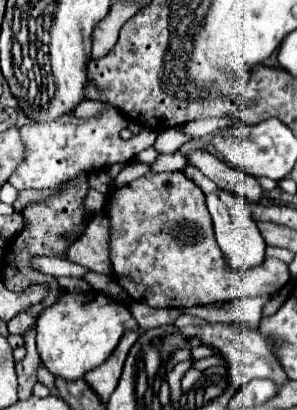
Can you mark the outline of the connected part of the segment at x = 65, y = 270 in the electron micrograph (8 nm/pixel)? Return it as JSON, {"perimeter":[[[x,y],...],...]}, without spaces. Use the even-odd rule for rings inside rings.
{"perimeter":[[[41,257],[41,259],[35,259],[33,263],[35,263],[35,267],[43,267],[43,273],[55,275],[55,277],[61,277],[61,275],[83,277],[83,273],[89,273],[87,267],[83,267],[83,265],[79,265],[79,263],[73,263],[73,261],[67,261],[67,259]]]}

